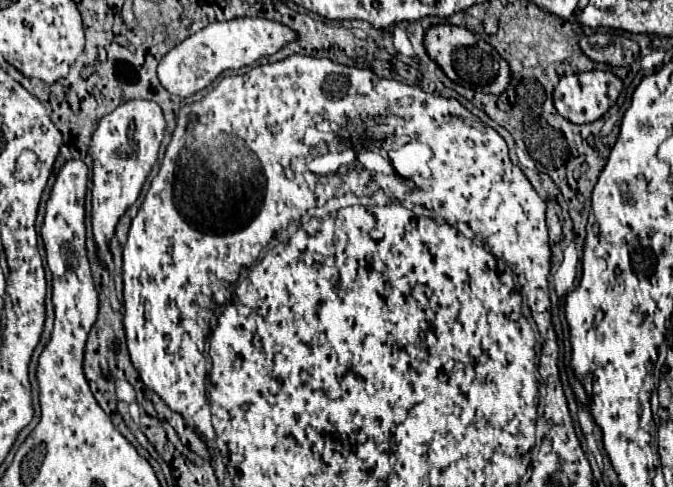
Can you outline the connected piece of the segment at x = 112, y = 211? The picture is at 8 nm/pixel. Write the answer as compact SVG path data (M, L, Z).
M128 101L116 107L110 115L104 115L92 135L90 151L94 159L94 189L92 189L92 227L94 227L94 245L96 245L96 255L104 267L110 265L112 253L110 253L110 239L114 237L114 229L118 225L118 219L126 213L130 205L138 199L142 185L152 169L152 165L158 159L158 147L164 137L164 115L160 113L158 107L154 107L150 101Z

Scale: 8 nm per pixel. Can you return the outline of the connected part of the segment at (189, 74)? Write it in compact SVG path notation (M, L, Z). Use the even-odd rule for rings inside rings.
M242 17L242 19L222 21L222 23L210 23L198 33L186 37L182 43L178 43L172 51L168 51L162 57L158 65L158 79L160 83L164 83L168 91L178 91L180 97L188 97L204 89L206 85L210 85L222 71L252 65L260 57L274 55L284 45L296 39L298 35L290 27L268 19Z

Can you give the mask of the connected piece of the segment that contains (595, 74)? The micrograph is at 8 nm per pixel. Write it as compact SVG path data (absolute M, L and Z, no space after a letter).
M594 69L588 73L564 75L554 89L554 107L564 119L572 123L592 123L600 119L618 101L620 91L622 91L622 81L610 71Z

